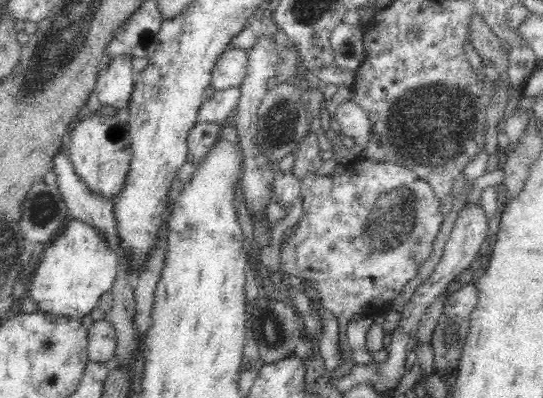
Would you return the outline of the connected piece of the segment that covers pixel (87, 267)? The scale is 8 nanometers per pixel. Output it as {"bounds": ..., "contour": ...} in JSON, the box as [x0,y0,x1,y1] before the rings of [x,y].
{"bounds":[25,218,119,320],"contour":[[[72,218],[60,234],[44,249],[25,296],[36,301],[37,309],[53,316],[81,320],[98,307],[99,298],[109,292],[116,281],[119,252],[111,250],[105,236],[87,223]]]}

